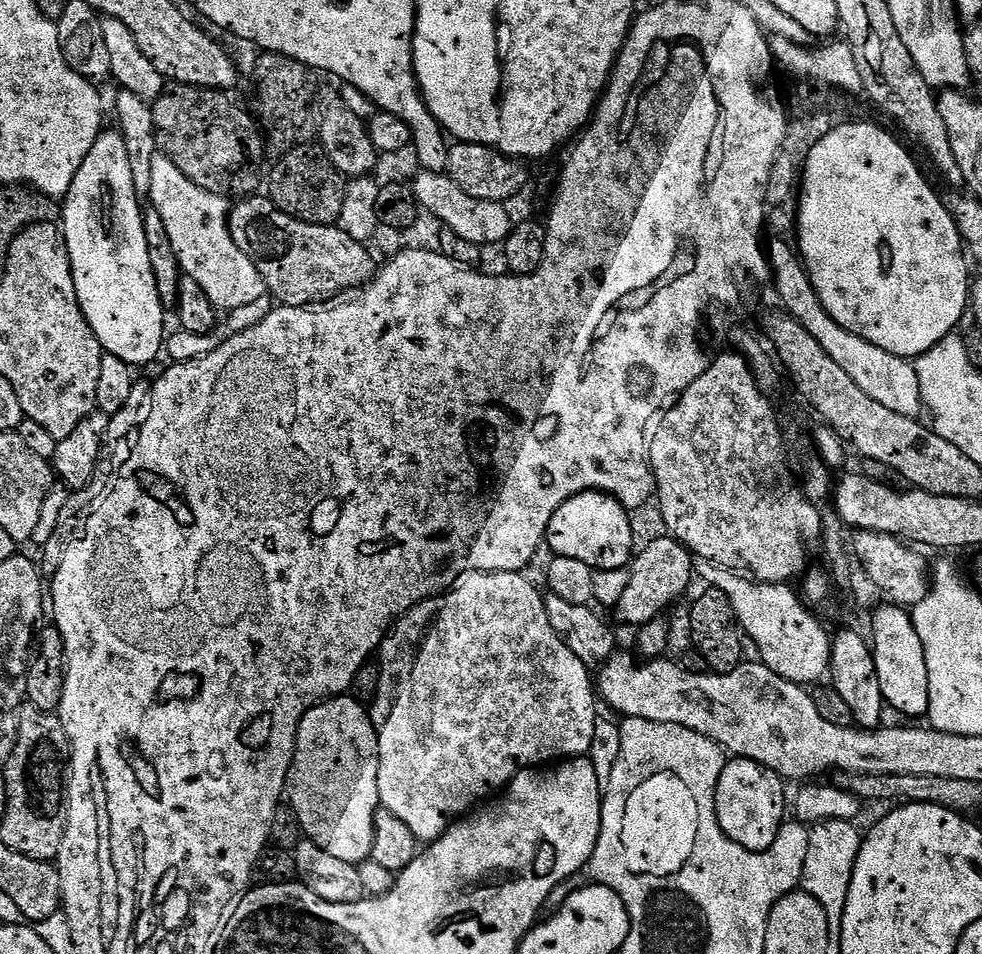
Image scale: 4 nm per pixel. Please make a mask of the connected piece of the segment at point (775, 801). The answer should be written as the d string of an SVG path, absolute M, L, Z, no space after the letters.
M729 759L724 765L716 790L720 829L734 843L740 843L748 851L762 852L774 846L779 830L786 821L784 787L785 781L774 770L753 760Z

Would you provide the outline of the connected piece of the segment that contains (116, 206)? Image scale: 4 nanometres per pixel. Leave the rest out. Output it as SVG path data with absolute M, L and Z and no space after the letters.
M101 131L90 154L86 154L63 201L64 239L72 255L72 271L76 273L76 293L80 305L105 353L117 356L131 366L152 364L166 348L164 300L160 297L162 285L156 280L151 250L147 244L146 212L144 208L140 209L140 196L136 193L136 172L132 169L133 149L123 131L108 131Z

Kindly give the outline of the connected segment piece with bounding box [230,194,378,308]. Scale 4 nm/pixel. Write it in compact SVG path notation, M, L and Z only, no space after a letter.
M253 194L241 199L237 203L240 205L231 209L230 224L240 247L255 260L256 267L264 275L267 287L275 293L281 305L290 308L320 306L325 302L335 301L339 297L336 295L347 288L359 289L367 285L377 275L378 264L376 268L371 254L368 253L367 243L350 238L350 234L346 234L339 226L302 222L296 216L277 208L275 200L267 195L260 195L262 194Z

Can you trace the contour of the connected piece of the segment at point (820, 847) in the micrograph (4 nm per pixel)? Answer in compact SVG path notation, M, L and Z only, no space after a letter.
M851 819L824 820L813 823L810 828L809 854L806 856L802 888L818 898L830 914L835 913L835 908L836 911L844 909L850 894L850 882L862 843L862 832L854 825Z

